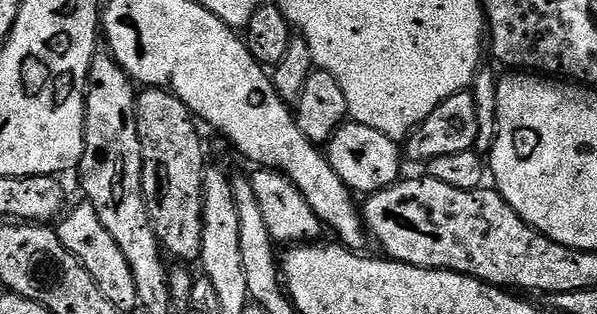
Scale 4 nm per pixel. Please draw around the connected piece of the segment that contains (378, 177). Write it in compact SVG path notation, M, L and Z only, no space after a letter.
M345 121L337 131L332 134L331 139L326 144L326 154L328 156L328 164L334 169L334 173L338 173L338 177L353 193L371 193L373 191L381 191L392 186L401 178L400 172L400 155L402 159L402 151L398 148L397 140L386 137L382 133L378 133L378 129L370 129L370 125L362 125L361 123L353 123Z

